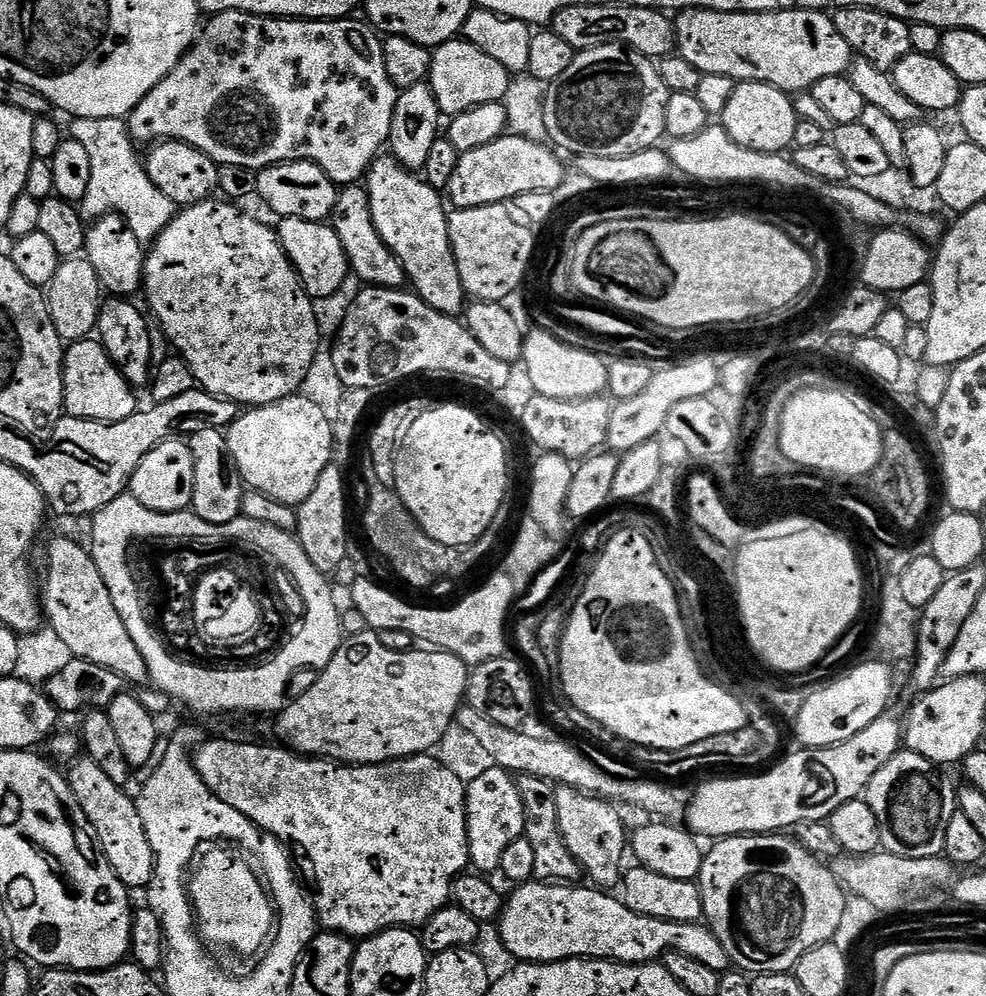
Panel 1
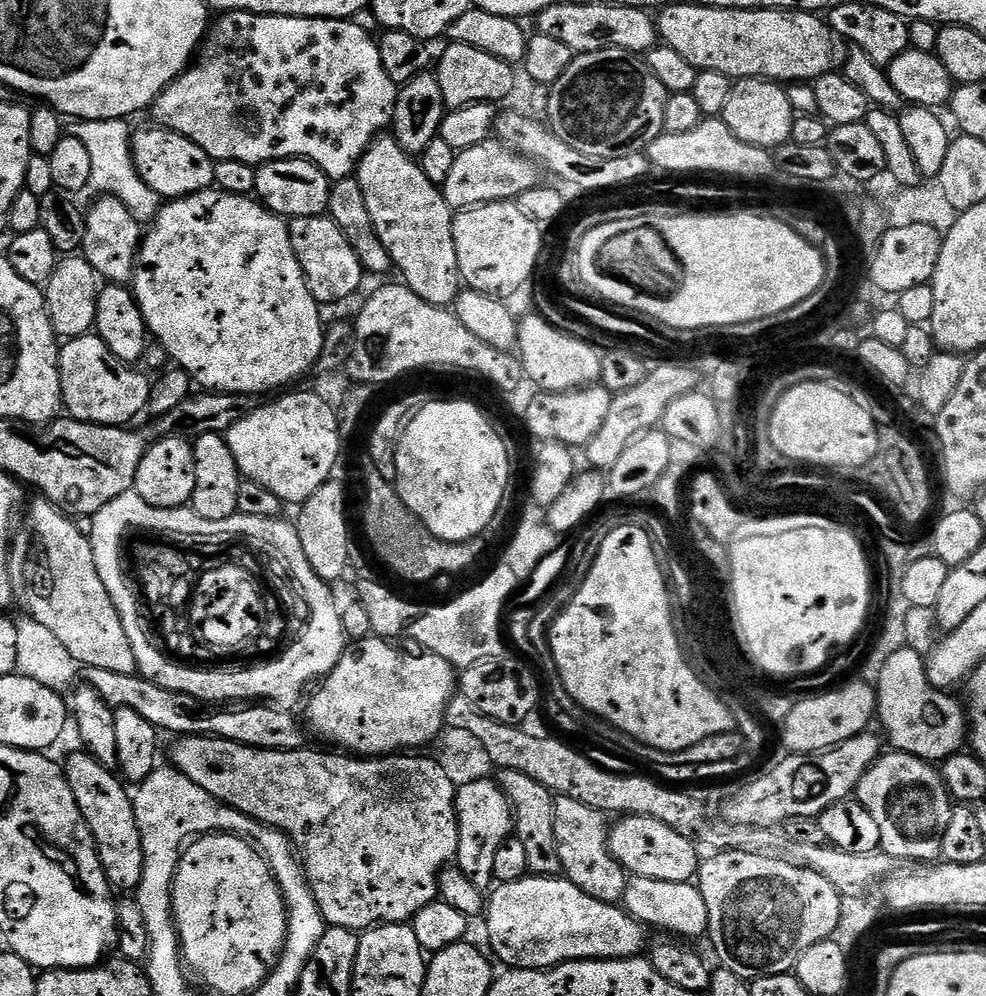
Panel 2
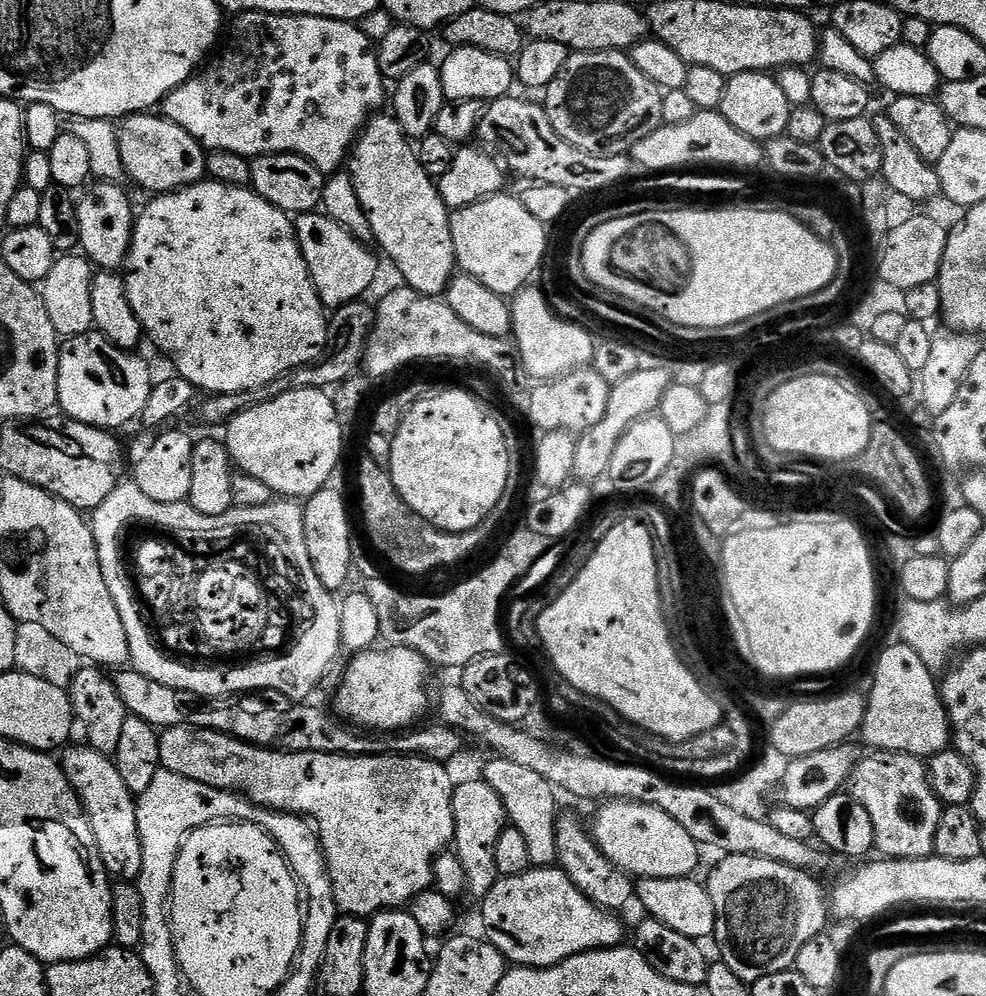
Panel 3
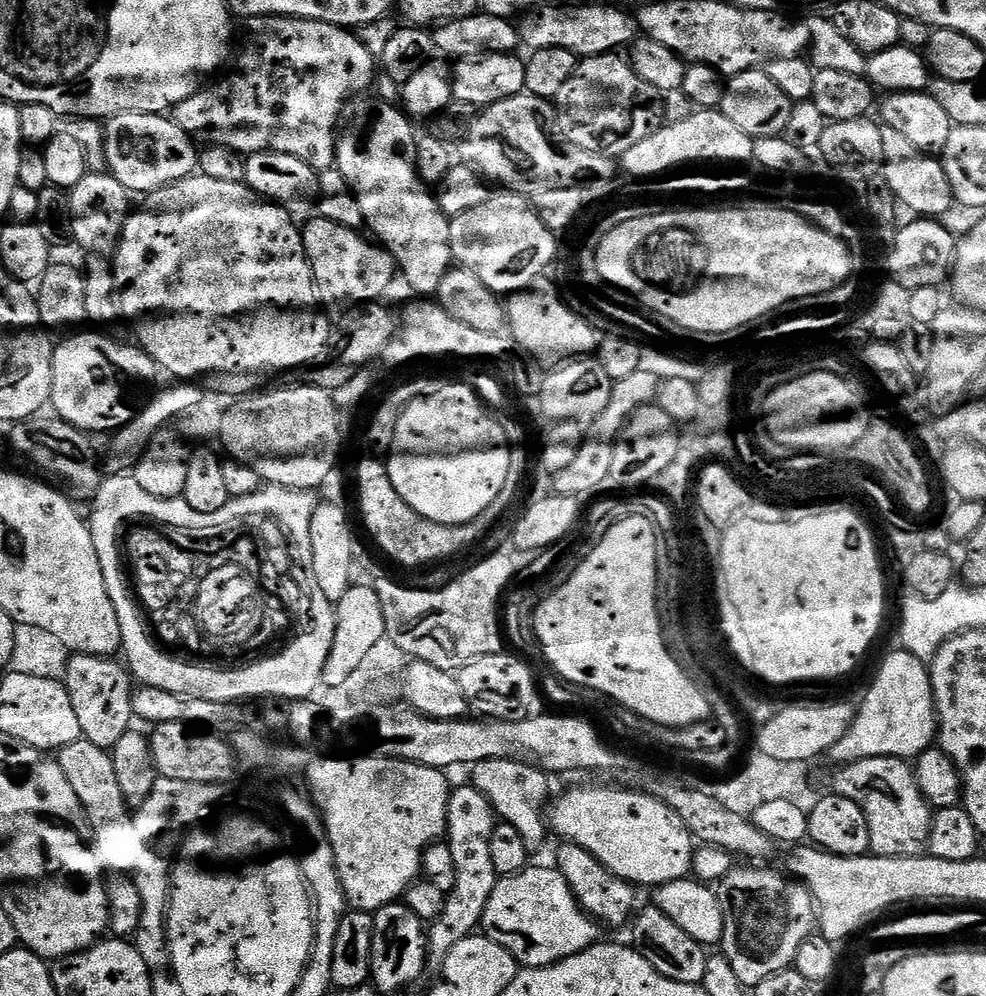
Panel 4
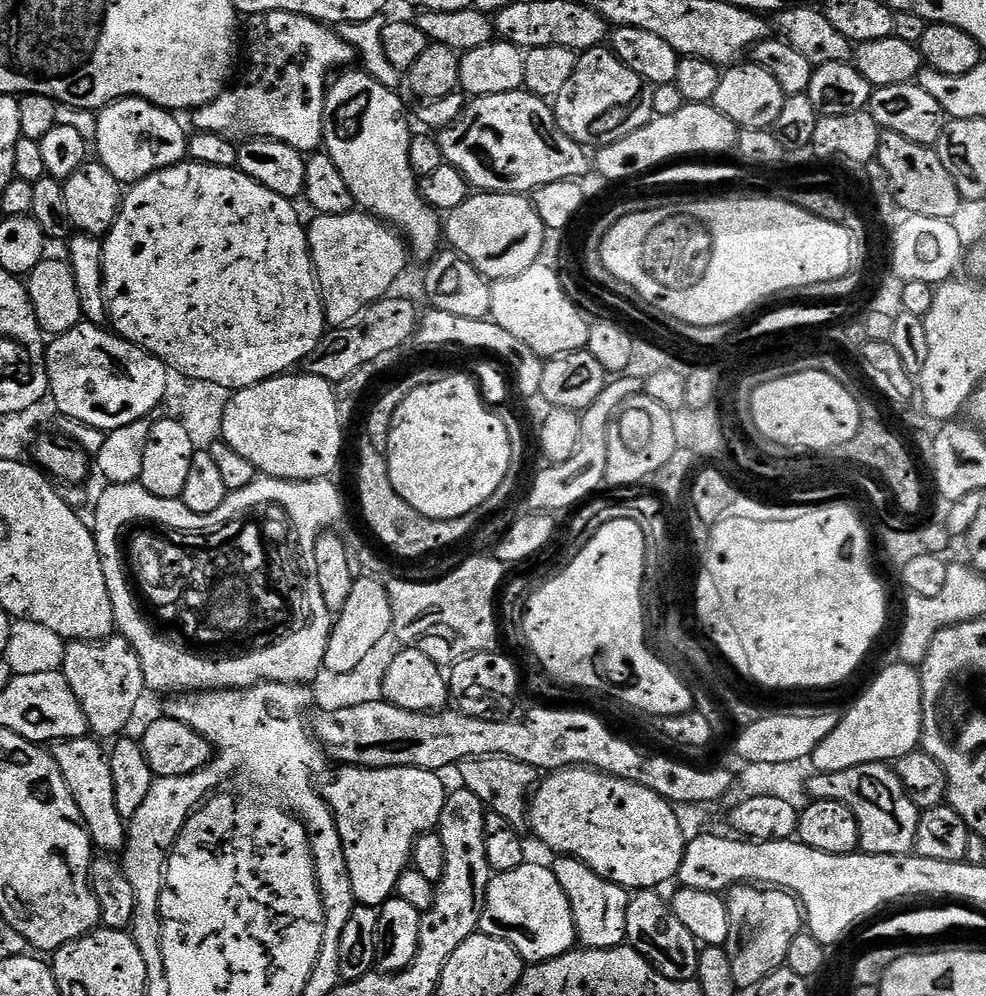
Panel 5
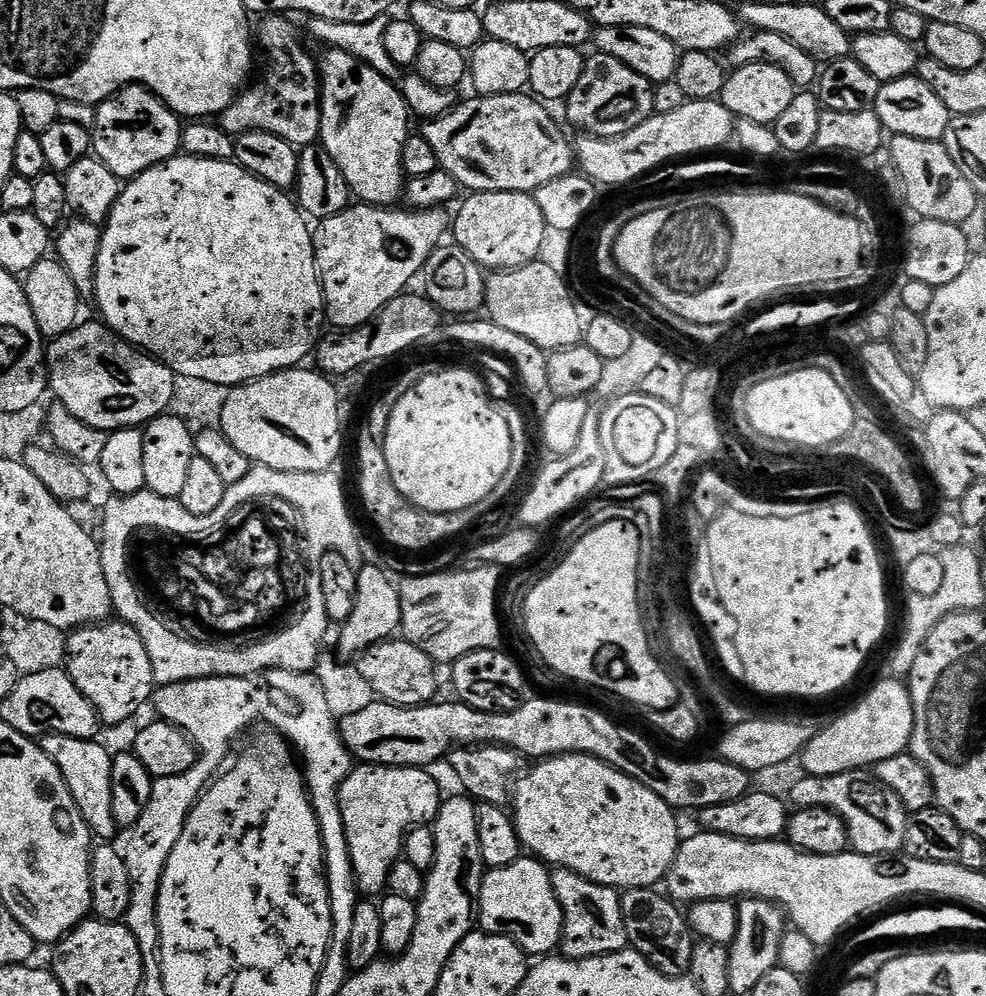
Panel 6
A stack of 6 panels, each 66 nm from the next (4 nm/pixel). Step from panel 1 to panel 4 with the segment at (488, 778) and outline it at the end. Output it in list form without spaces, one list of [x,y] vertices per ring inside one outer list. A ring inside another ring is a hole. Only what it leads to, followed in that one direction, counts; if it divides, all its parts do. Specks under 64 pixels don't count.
[[[474,787],[452,788],[448,798],[448,830],[446,843],[454,858],[454,890],[445,899],[442,914],[431,921],[427,929],[428,964],[443,965],[450,950],[462,942],[462,938],[473,935],[481,927],[486,902],[490,902],[490,894],[498,879],[494,870],[494,862],[490,859],[490,834],[494,834],[494,826],[498,822],[495,810],[490,806],[486,794]]]

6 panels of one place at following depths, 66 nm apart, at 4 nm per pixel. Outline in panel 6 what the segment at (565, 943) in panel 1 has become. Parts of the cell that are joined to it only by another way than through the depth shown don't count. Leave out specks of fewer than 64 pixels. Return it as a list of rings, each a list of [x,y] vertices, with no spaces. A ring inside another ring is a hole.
[[[522,858],[505,868],[484,873],[478,924],[495,936],[508,936],[529,957],[544,958],[561,947],[564,939],[562,906],[552,889],[551,871],[539,859]]]

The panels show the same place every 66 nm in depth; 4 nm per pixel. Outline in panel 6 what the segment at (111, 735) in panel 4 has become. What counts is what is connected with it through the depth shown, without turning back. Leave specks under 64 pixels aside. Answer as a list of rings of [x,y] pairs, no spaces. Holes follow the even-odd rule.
[[[105,622],[102,624],[89,624],[83,628],[75,629],[67,637],[66,671],[69,678],[82,690],[86,702],[94,706],[96,717],[101,725],[124,724],[144,703],[151,701],[154,696],[154,670],[150,666],[150,654],[138,638],[138,634],[131,626],[123,622]]]

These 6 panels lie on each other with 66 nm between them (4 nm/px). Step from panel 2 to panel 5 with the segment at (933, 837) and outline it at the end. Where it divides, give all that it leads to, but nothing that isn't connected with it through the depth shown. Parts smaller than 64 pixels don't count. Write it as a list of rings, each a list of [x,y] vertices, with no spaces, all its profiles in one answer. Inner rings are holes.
[[[887,763],[850,766],[850,770],[817,772],[810,778],[808,795],[812,800],[842,802],[858,818],[861,853],[870,856],[906,856],[915,849],[921,809],[910,798],[895,767]]]

